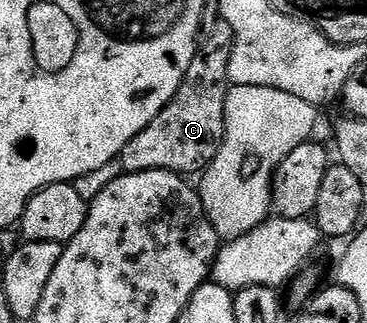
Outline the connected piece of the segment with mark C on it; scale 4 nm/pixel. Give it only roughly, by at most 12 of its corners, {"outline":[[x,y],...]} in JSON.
{"outline":[[231,26],[198,44],[124,172],[207,170],[225,137]]}

